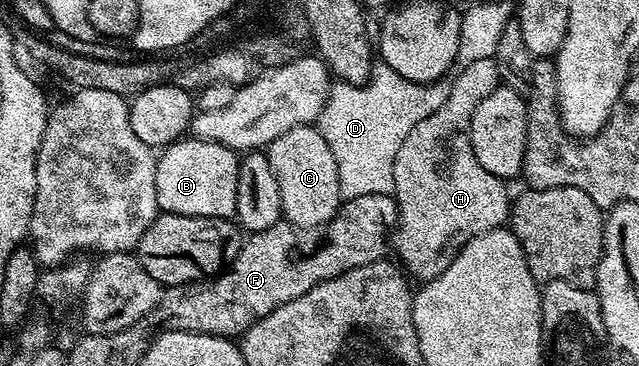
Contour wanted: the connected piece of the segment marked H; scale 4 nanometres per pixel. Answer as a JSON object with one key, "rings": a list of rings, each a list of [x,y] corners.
{"rings":[[[493,59],[479,60],[463,65],[459,71],[456,80],[451,81],[452,89],[446,102],[442,102],[442,106],[438,106],[438,110],[434,110],[430,118],[422,118],[422,122],[418,122],[418,126],[414,126],[410,134],[406,134],[406,142],[398,146],[398,154],[394,158],[394,195],[400,215],[400,222],[394,233],[394,252],[400,255],[399,263],[409,273],[412,271],[420,282],[435,280],[441,276],[450,266],[450,262],[454,262],[456,253],[469,240],[494,232],[507,225],[510,220],[509,185],[490,174],[490,170],[484,169],[478,163],[478,158],[474,158],[468,133],[474,110],[478,110],[478,102],[482,102],[482,98],[494,94],[494,90],[501,87],[496,63]]]}

